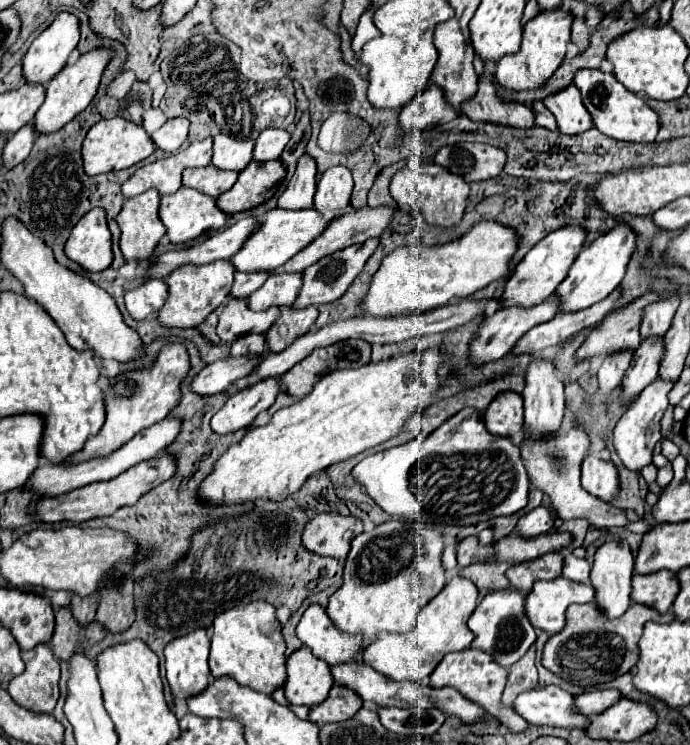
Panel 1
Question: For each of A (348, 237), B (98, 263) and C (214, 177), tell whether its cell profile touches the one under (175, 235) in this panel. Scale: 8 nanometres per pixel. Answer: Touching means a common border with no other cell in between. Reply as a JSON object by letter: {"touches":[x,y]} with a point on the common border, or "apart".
{"A":"apart","B":"apart","C":{"touches":[199,190]}}

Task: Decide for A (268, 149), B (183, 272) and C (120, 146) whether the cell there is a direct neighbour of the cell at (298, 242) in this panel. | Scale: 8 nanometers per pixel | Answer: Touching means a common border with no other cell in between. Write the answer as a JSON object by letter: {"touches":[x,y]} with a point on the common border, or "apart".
{"A":"apart","B":{"touches":[232,266]},"C":"apart"}

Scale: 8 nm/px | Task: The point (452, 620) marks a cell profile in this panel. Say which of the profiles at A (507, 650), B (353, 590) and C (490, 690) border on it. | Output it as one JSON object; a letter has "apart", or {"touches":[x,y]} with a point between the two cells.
{"A":{"touches":[468,626]},"B":{"touches":[415,623]},"C":{"touches":[442,658]}}

